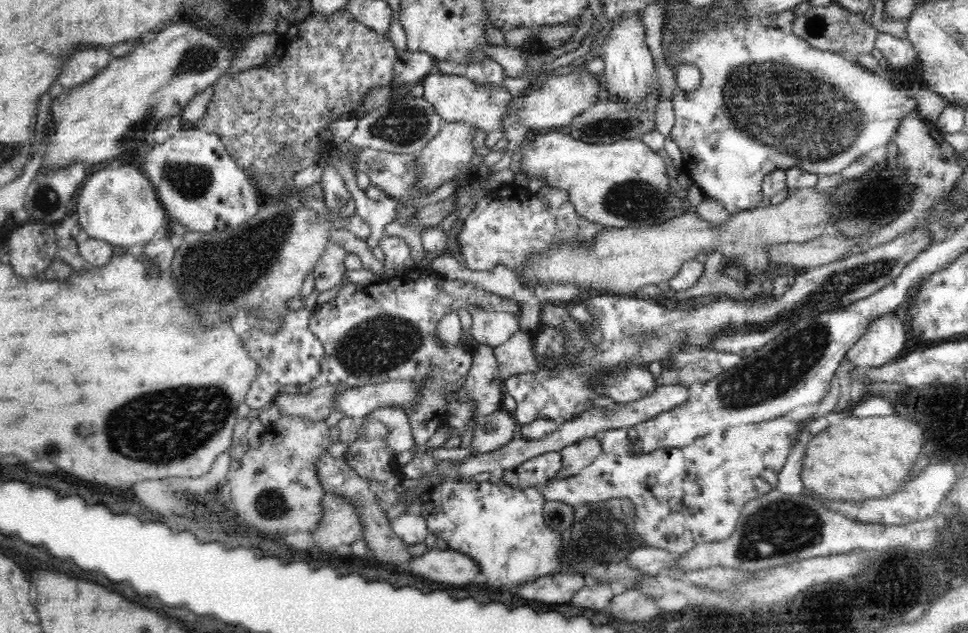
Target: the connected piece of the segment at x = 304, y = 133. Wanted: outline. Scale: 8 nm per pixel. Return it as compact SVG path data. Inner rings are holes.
M342 10L321 17L312 15L295 24L294 29L288 29L280 35L278 48L263 65L231 75L226 72L217 79L213 84L215 91L208 110L204 118L195 124L195 128L218 135L229 155L247 174L252 171L271 177L271 171L276 171L285 179L292 178L298 171L314 164L317 152L330 153L335 148L327 129L330 122L358 108L370 88L390 85L396 58L398 50L393 42L358 22L352 13ZM285 145L294 148L297 159L290 172L283 172L279 158L273 156Z

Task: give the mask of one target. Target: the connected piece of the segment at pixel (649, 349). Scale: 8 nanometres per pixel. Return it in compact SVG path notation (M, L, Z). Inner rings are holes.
M918 227L864 253L801 271L796 276L794 286L779 299L761 298L763 277L753 274L745 280L745 284L746 290L754 298L740 301L733 297L719 297L709 299L709 303L704 302L699 309L689 311L665 306L661 301L644 301L640 294L629 298L624 298L623 295L589 295L582 303L589 313L584 317L584 325L591 330L591 343L579 354L579 361L573 369L548 369L540 359L538 361L541 371L504 378L504 392L510 394L516 402L514 421L520 427L539 419L557 423L572 419L592 406L589 398L598 398L598 393L588 381L590 378L598 380L596 374L616 370L618 366L626 366L628 362L645 366L654 360L672 359L678 352L678 347L683 344L732 352L740 357L750 356L794 322L802 318L812 318L816 314L822 314L824 310L848 306L893 282L913 258L932 244L933 235L932 229ZM588 318L594 318L595 325Z

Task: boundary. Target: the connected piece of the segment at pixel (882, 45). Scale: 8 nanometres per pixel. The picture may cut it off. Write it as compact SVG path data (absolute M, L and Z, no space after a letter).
M881 30L874 40L874 48L877 48L886 59L889 67L908 66L917 61L916 51L912 43L906 39L898 39L894 34Z

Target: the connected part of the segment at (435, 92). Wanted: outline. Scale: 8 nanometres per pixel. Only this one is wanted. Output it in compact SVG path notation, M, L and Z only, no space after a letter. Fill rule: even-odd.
M436 68L430 70L421 83L423 98L434 107L444 123L462 121L482 128L486 133L502 130L502 114L508 110L508 102L513 98L505 87L476 85L466 77L442 74Z

